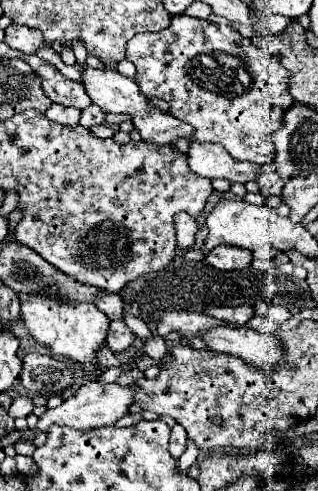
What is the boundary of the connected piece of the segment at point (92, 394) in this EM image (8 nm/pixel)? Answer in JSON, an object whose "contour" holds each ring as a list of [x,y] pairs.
{"contour":[[[88,382],[82,384],[76,394],[72,394],[70,398],[66,398],[60,406],[46,410],[34,428],[26,428],[20,432],[22,442],[32,442],[36,438],[36,434],[40,432],[48,432],[52,424],[58,426],[70,426],[70,428],[78,428],[78,430],[92,430],[92,428],[100,428],[100,426],[112,426],[118,418],[122,418],[124,414],[128,414],[128,406],[132,404],[132,386],[118,386],[116,382],[112,384],[100,384],[100,382]]]}

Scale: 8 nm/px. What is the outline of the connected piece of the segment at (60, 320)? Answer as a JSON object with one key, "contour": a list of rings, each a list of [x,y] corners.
{"contour":[[[22,294],[20,296],[20,316],[22,316],[22,324],[26,326],[28,334],[38,344],[48,346],[52,354],[74,362],[84,372],[100,370],[96,352],[102,346],[106,346],[106,334],[108,334],[110,320],[94,304],[84,302],[80,306],[72,306],[72,304],[60,302],[50,296],[42,296],[42,294],[34,294],[34,296]]]}

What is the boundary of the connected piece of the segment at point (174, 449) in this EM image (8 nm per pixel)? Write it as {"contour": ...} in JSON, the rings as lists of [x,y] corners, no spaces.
{"contour":[[[176,424],[174,428],[172,428],[172,434],[170,434],[170,454],[174,456],[174,458],[180,458],[182,454],[184,454],[184,450],[186,450],[186,434],[184,434],[184,428],[180,426],[180,424]]]}

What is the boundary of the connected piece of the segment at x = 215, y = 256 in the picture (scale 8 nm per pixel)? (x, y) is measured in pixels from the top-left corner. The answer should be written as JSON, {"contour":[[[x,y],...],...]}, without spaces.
{"contour":[[[216,246],[208,252],[206,262],[220,270],[242,270],[250,266],[252,252],[238,246]]]}

